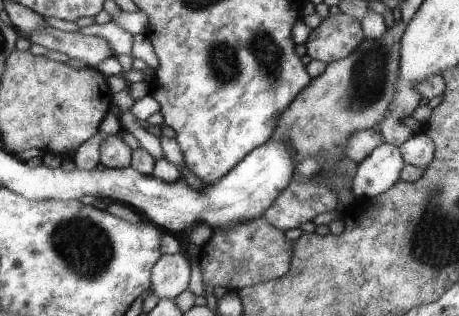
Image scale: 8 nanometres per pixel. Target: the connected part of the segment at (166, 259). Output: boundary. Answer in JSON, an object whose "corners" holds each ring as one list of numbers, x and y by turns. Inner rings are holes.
{"corners":[[180,251,164,253,157,260,152,272,152,287,149,290,160,299,174,299,189,286,191,259]]}

